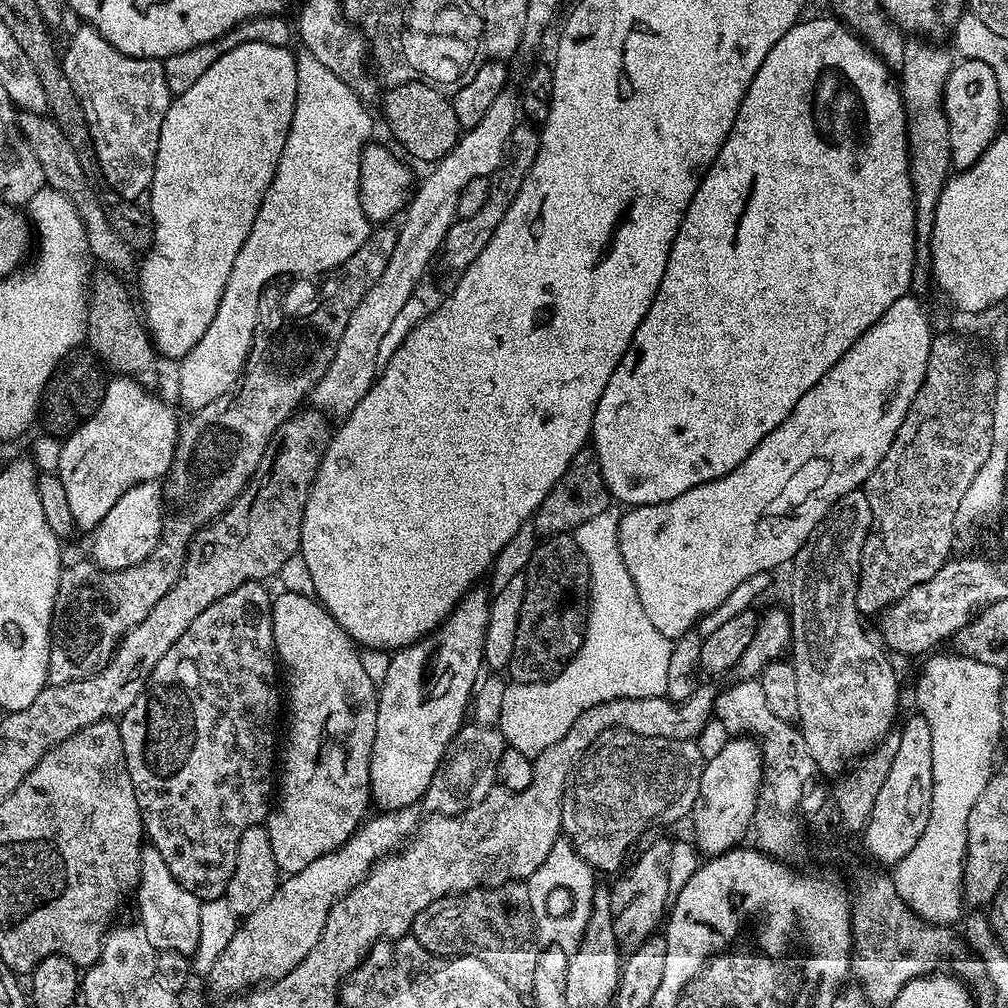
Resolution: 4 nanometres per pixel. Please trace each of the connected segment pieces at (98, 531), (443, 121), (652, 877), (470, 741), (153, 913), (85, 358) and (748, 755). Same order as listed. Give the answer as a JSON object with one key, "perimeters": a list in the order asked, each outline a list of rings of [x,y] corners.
{"perimeters":[[[[159,483],[139,484],[118,502],[102,518],[102,522],[91,533],[92,556],[91,563],[104,569],[105,573],[114,574],[118,570],[126,570],[130,566],[138,566],[138,562],[150,556],[153,550],[160,545],[160,538],[164,534],[166,519],[164,520],[164,500],[160,497]]],[[[427,82],[394,84],[384,96],[384,120],[392,136],[416,160],[435,162],[456,145],[462,129],[451,99]]],[[[658,840],[652,843],[638,860],[611,885],[611,904],[615,908],[615,934],[617,939],[632,940],[641,944],[648,936],[657,931],[657,924],[663,921],[670,900],[669,866],[673,843]]],[[[475,722],[465,723],[448,741],[448,750],[444,753],[430,786],[422,801],[425,813],[442,816],[456,816],[480,804],[492,788],[497,787],[496,767],[498,758],[502,758],[506,741],[496,728],[484,728]]],[[[148,846],[140,854],[140,883],[134,889],[136,904],[140,907],[140,920],[138,927],[150,938],[150,946],[154,946],[157,952],[177,952],[183,956],[191,957],[198,946],[198,930],[200,929],[200,906],[201,901],[190,890],[186,890],[170,874],[170,866],[158,854],[158,850]]],[[[87,346],[73,348],[58,362],[58,366],[50,374],[40,394],[38,420],[47,435],[67,438],[78,426],[82,426],[98,410],[104,399],[106,372],[100,359]]],[[[728,738],[725,741],[713,756],[707,757],[696,805],[690,813],[690,821],[696,827],[694,844],[708,858],[721,856],[723,852],[737,847],[747,832],[749,835],[764,777],[764,760],[755,739]]]]}

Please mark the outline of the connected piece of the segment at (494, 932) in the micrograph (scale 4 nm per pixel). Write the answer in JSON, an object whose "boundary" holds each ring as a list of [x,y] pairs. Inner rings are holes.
{"boundary":[[[527,883],[475,888],[458,896],[442,898],[426,906],[426,910],[414,918],[410,936],[436,956],[478,958],[478,962],[486,962],[486,966],[490,966],[490,970],[494,970],[502,982],[517,992],[531,993],[540,952]]]}

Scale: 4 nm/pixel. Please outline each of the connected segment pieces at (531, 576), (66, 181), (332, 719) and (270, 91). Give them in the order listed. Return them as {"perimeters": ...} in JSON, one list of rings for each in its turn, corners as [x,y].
{"perimeters":[[[[561,534],[541,539],[524,572],[525,597],[522,598],[521,612],[518,614],[518,628],[514,641],[514,652],[510,655],[506,672],[517,684],[540,684],[551,680],[578,654],[584,641],[584,627],[588,625],[588,563],[578,550],[575,535]]],[[[20,112],[17,124],[21,134],[26,138],[27,144],[34,151],[38,164],[42,167],[45,185],[60,194],[67,196],[74,203],[78,216],[82,218],[86,230],[87,246],[89,255],[108,267],[111,271],[120,276],[127,276],[136,268],[136,256],[131,249],[114,233],[113,227],[106,221],[103,199],[99,196],[97,189],[89,185],[86,174],[82,171],[82,164],[74,153],[73,146],[62,134],[60,127],[48,114],[39,112]]],[[[283,590],[275,593],[272,601],[272,629],[274,630],[274,646],[279,663],[282,665],[282,680],[288,683],[288,692],[286,688],[286,716],[288,712],[288,737],[282,740],[282,760],[284,756],[284,773],[278,776],[278,799],[271,809],[270,815],[266,821],[266,827],[270,834],[270,846],[274,849],[274,862],[280,867],[281,873],[291,874],[298,870],[306,870],[310,862],[318,862],[326,854],[330,854],[334,849],[341,848],[348,843],[348,839],[356,833],[356,829],[364,823],[369,815],[370,801],[372,799],[372,787],[370,786],[370,758],[372,757],[372,747],[376,737],[376,715],[378,714],[378,686],[362,670],[360,661],[360,652],[355,640],[351,640],[338,626],[334,619],[319,600],[311,596],[294,594]]],[[[246,42],[222,54],[222,58],[218,58],[218,62],[214,62],[214,66],[210,66],[210,70],[206,70],[206,74],[202,74],[202,78],[194,82],[194,86],[190,86],[190,90],[186,90],[181,96],[172,97],[172,105],[166,110],[166,118],[162,118],[162,134],[158,142],[154,178],[150,189],[152,242],[138,264],[138,275],[140,274],[138,300],[142,305],[142,319],[161,357],[169,356],[173,362],[183,360],[186,354],[190,354],[190,350],[194,350],[194,346],[198,346],[198,338],[206,334],[210,322],[214,322],[214,314],[218,314],[218,302],[222,302],[222,290],[226,290],[226,278],[230,278],[230,269],[234,267],[234,258],[238,258],[238,250],[242,250],[242,242],[246,242],[254,226],[254,218],[258,218],[258,206],[262,206],[262,198],[266,190],[270,190],[270,182],[274,182],[274,170],[278,170],[278,158],[282,158],[282,150],[290,134],[290,122],[294,118],[294,102],[297,94],[298,66],[293,49],[266,46],[266,42]]]]}

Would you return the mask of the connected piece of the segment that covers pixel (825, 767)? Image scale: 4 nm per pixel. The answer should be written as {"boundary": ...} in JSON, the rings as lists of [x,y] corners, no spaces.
{"boundary":[[[862,490],[851,492],[842,498],[838,498],[838,502],[834,502],[834,506],[830,506],[830,510],[822,518],[822,522],[818,522],[818,526],[812,531],[810,538],[806,538],[802,550],[798,550],[796,557],[790,561],[790,569],[792,568],[792,585],[788,588],[789,594],[792,595],[790,663],[794,666],[794,674],[798,678],[798,727],[806,742],[806,750],[810,750],[817,769],[823,775],[825,772],[826,775],[832,776],[831,778],[839,777],[849,767],[850,762],[859,760],[861,756],[867,756],[889,732],[893,731],[895,724],[892,723],[896,720],[896,707],[900,704],[900,684],[896,681],[896,672],[892,669],[891,662],[888,661],[889,653],[875,639],[872,641],[864,633],[864,628],[860,625],[862,614],[856,605],[856,584],[860,581],[860,551],[863,550],[864,543],[871,530],[872,511],[870,504],[866,502],[866,494]]]}

